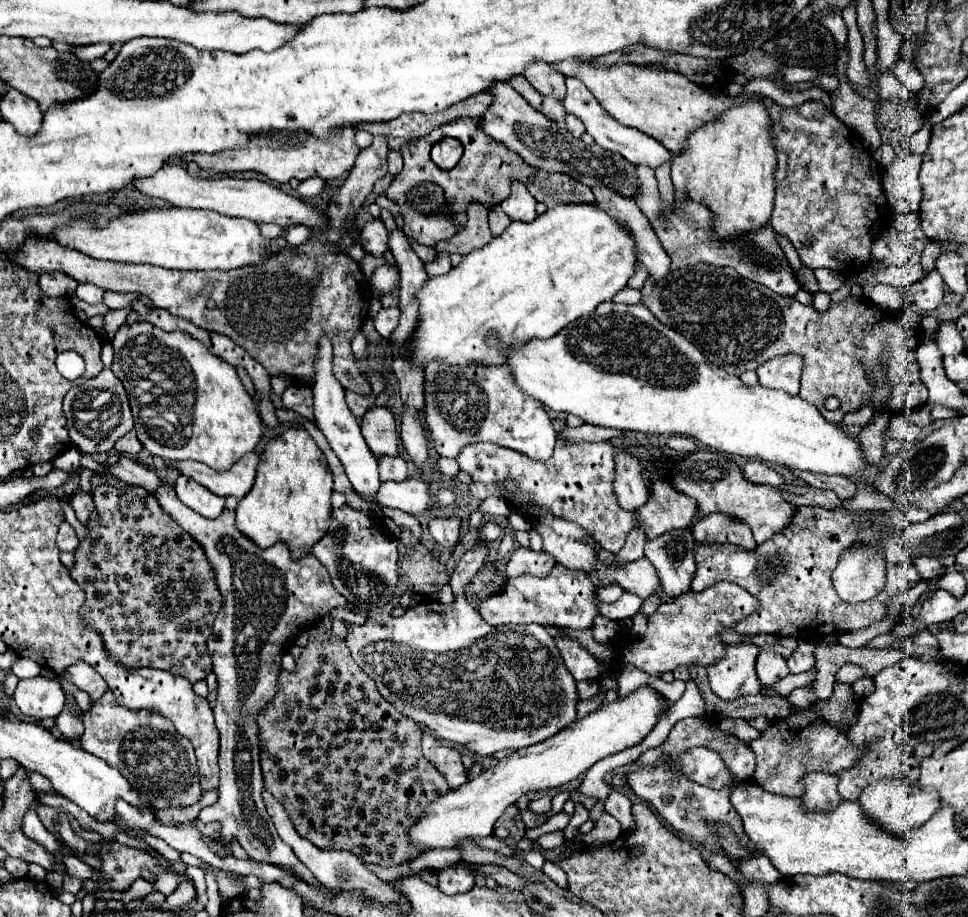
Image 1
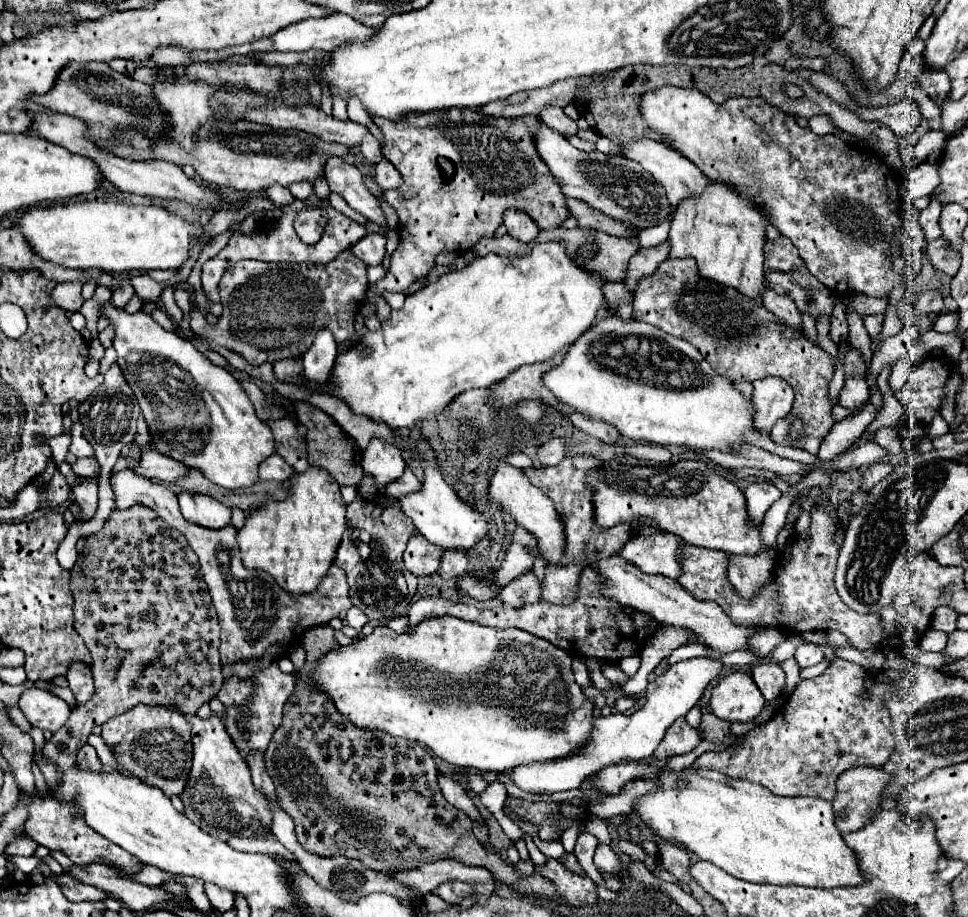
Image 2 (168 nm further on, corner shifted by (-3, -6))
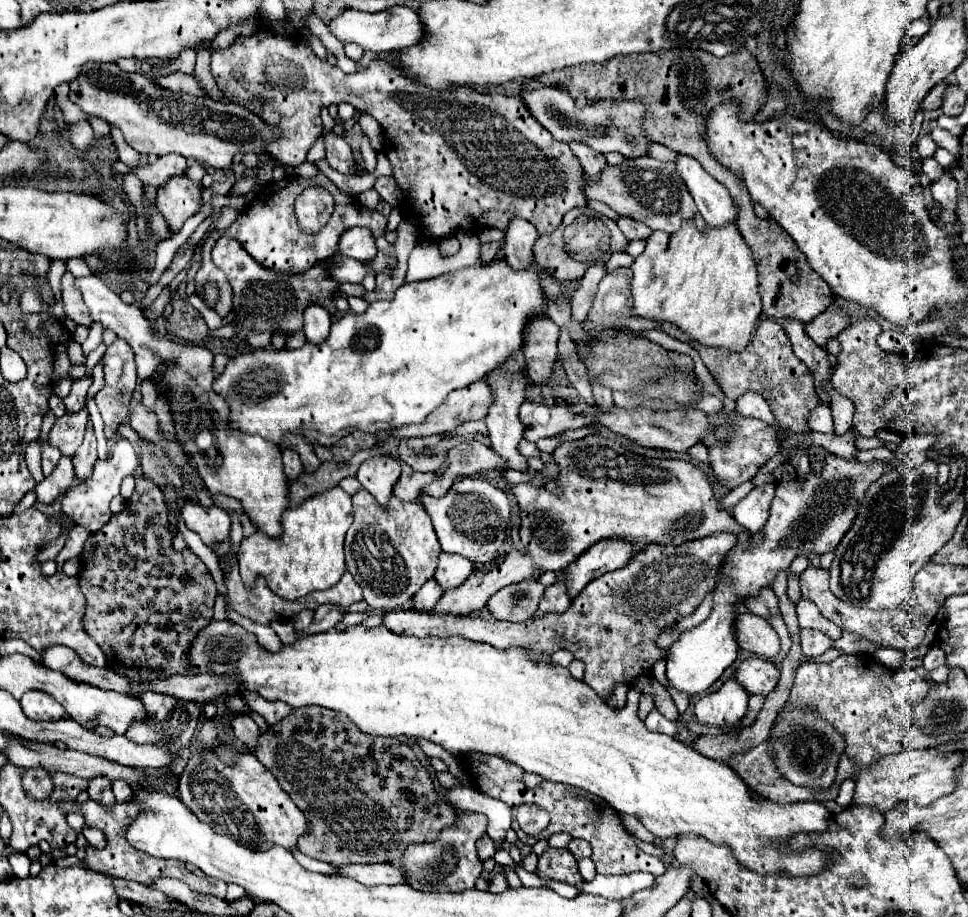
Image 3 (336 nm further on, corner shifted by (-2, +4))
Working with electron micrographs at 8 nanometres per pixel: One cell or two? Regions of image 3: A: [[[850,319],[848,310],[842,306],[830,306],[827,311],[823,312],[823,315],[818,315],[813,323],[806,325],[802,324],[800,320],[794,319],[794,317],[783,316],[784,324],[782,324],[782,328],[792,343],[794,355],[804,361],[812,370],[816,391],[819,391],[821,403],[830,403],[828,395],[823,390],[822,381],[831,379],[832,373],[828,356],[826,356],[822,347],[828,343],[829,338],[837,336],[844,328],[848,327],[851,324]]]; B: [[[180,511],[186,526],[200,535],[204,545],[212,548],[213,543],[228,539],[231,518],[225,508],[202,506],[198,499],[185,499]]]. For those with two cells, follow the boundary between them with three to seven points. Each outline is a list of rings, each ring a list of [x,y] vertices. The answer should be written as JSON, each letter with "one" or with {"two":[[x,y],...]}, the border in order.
{"A":{"two":[[805,325],[805,331],[821,347]]},"B":"one"}

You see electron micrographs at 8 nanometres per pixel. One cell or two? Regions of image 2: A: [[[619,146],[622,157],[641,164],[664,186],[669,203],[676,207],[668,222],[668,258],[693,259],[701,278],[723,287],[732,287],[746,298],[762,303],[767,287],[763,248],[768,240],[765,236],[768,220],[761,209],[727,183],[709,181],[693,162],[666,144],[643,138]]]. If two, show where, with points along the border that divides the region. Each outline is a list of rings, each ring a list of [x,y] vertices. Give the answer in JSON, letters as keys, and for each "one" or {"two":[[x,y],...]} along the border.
{"A":{"two":[[710,181],[699,194],[685,198],[675,206]]}}

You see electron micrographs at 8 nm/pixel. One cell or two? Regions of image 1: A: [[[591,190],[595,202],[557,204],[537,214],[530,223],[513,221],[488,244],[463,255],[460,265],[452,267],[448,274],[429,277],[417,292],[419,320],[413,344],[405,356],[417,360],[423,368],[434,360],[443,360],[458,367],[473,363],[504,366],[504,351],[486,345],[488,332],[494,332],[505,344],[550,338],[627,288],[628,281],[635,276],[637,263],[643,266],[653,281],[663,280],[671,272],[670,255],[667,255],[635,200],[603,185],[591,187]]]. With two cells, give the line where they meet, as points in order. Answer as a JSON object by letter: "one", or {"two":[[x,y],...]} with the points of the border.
{"A":{"two":[[595,202],[629,229],[635,244],[638,262]]}}

